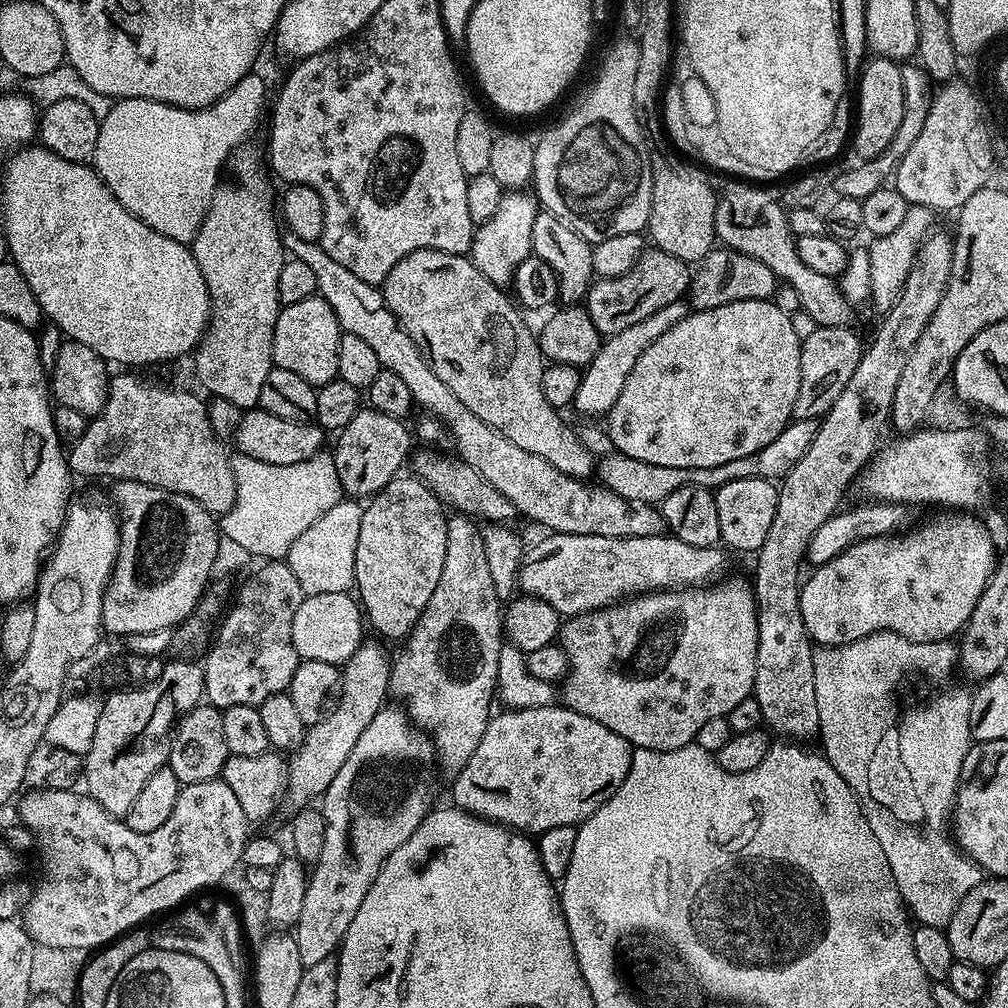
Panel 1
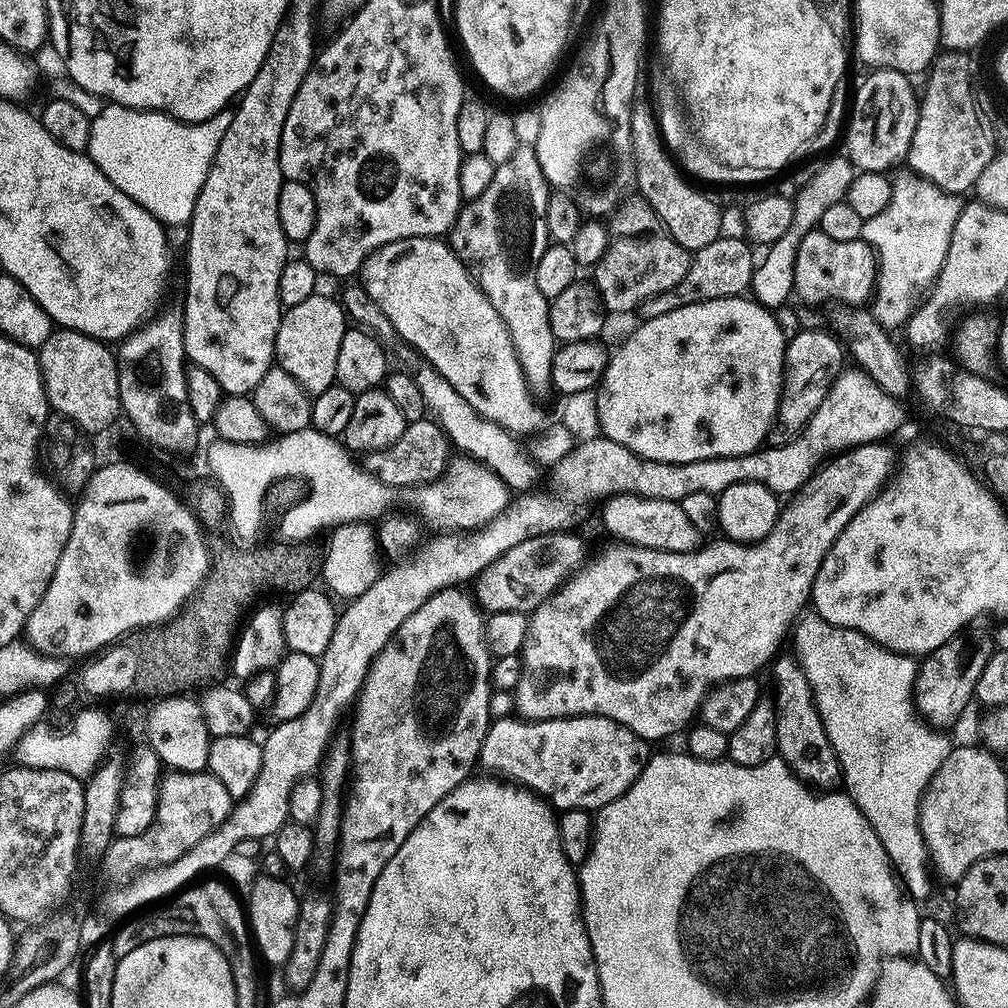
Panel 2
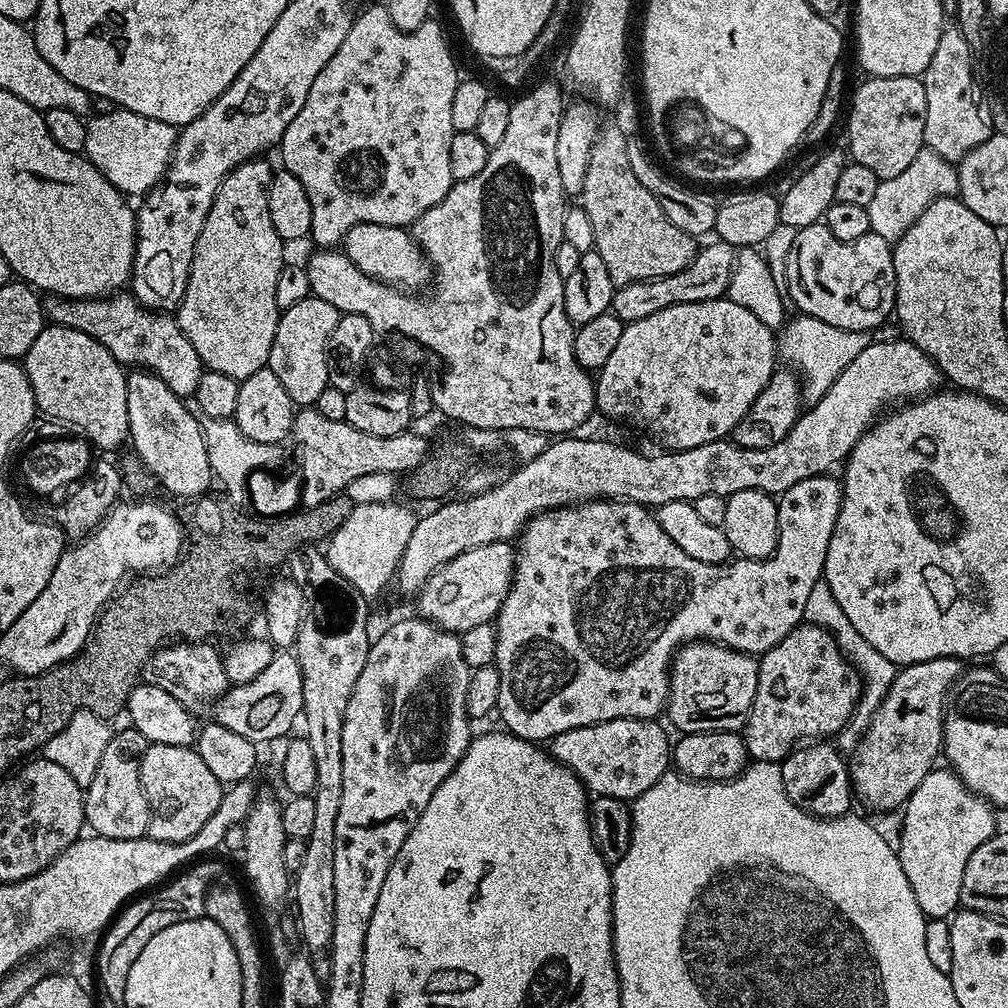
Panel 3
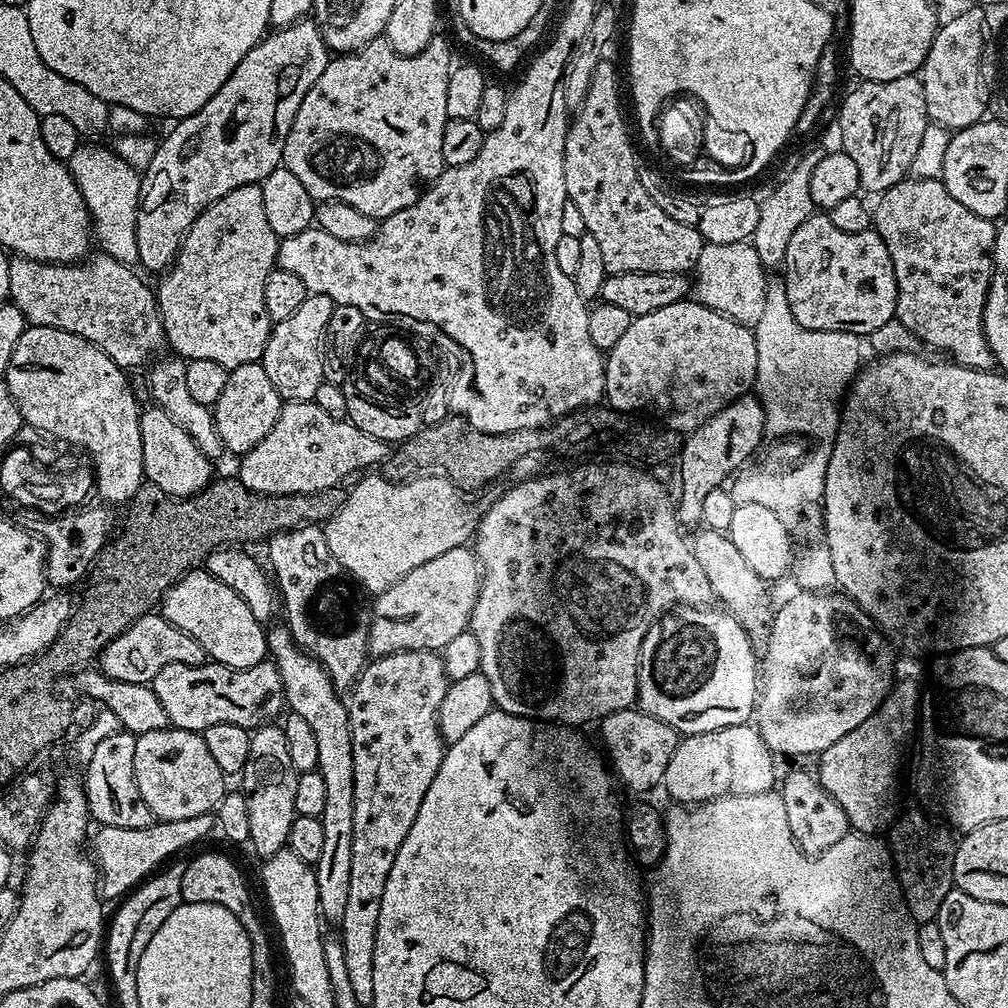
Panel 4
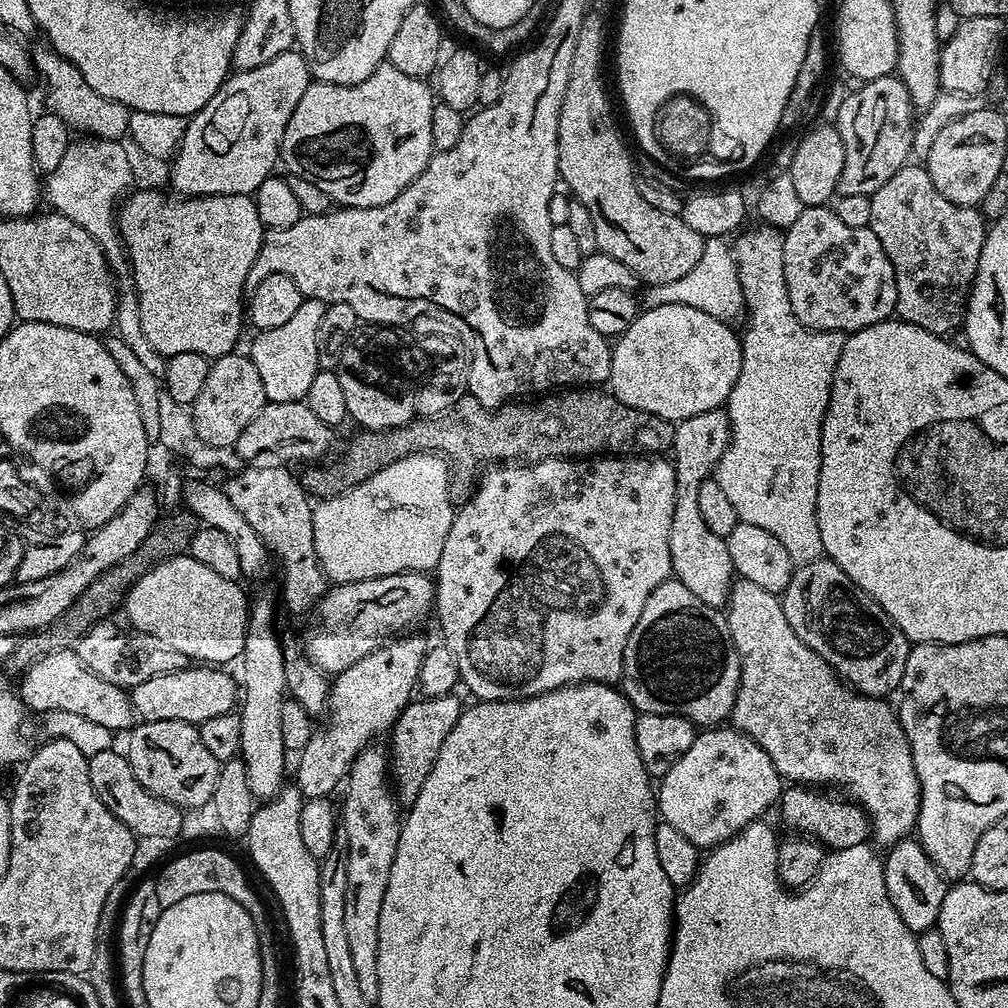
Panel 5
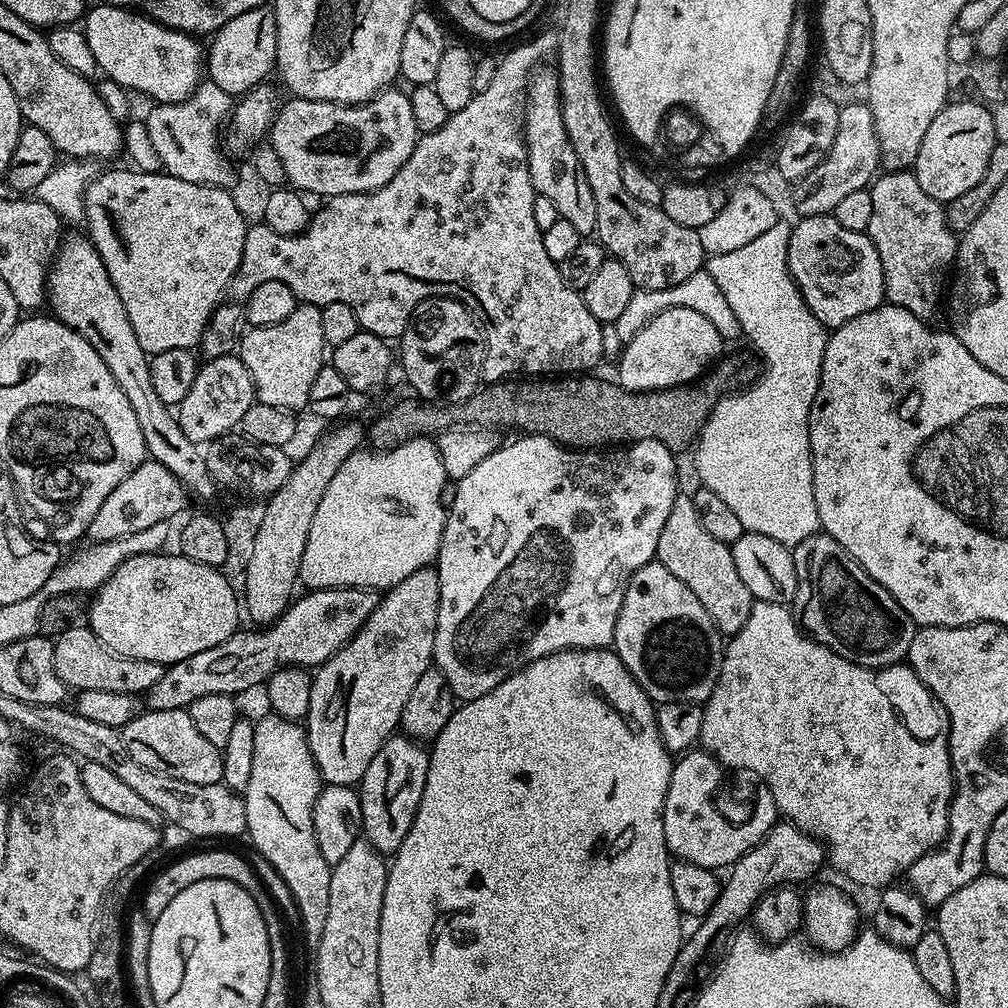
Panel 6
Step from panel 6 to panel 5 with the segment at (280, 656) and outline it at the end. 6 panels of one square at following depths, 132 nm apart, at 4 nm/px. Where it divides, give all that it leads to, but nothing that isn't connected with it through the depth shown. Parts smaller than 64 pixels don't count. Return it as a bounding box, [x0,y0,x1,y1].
[303,572,436,674]

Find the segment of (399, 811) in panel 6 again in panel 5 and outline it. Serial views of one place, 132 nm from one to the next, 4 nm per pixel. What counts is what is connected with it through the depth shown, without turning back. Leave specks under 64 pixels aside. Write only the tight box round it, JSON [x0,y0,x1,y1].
[390,694,464,806]

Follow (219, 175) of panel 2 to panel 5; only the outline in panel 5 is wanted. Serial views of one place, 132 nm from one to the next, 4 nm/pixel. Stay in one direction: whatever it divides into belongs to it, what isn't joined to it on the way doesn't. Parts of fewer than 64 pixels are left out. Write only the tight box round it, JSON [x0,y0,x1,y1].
[116,188,266,358]

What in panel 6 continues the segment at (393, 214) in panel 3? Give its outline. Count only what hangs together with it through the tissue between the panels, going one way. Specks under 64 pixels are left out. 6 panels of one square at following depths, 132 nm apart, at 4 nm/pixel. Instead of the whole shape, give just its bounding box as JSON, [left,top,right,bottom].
[270,86,417,198]

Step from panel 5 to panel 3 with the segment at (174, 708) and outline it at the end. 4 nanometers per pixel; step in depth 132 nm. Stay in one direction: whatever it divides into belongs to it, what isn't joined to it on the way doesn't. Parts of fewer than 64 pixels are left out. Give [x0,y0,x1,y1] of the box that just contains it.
[210,650,304,742]

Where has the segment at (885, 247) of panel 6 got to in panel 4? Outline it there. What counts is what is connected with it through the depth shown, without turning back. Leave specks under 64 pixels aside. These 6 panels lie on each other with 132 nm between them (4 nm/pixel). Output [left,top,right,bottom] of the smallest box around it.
[874,178,997,370]

